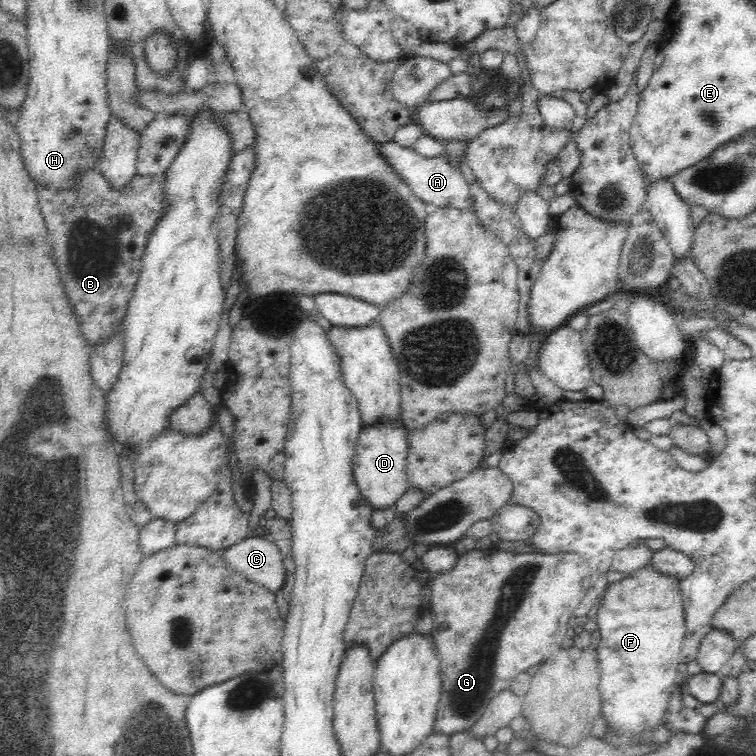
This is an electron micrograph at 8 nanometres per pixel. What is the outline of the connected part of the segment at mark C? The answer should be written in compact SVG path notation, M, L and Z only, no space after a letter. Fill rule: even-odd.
M248 536L242 542L222 549L226 567L238 571L244 579L275 593L282 588L286 569L276 543L264 536Z

